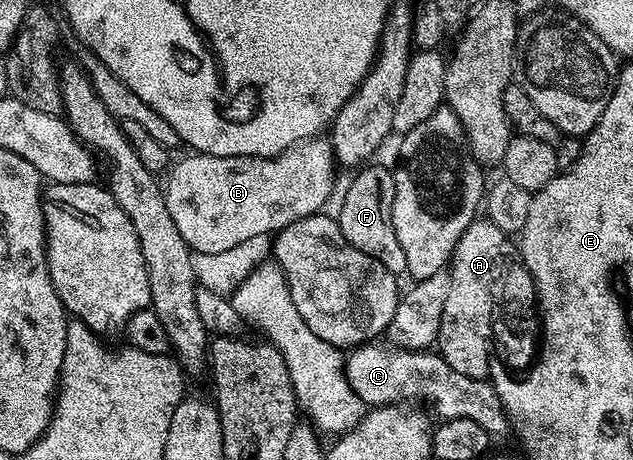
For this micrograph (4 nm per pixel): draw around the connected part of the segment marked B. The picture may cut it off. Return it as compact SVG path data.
M306 138L274 157L210 156L192 153L169 170L164 183L165 203L177 230L193 252L222 254L237 243L269 236L286 226L321 212L334 185L334 148L327 138Z

